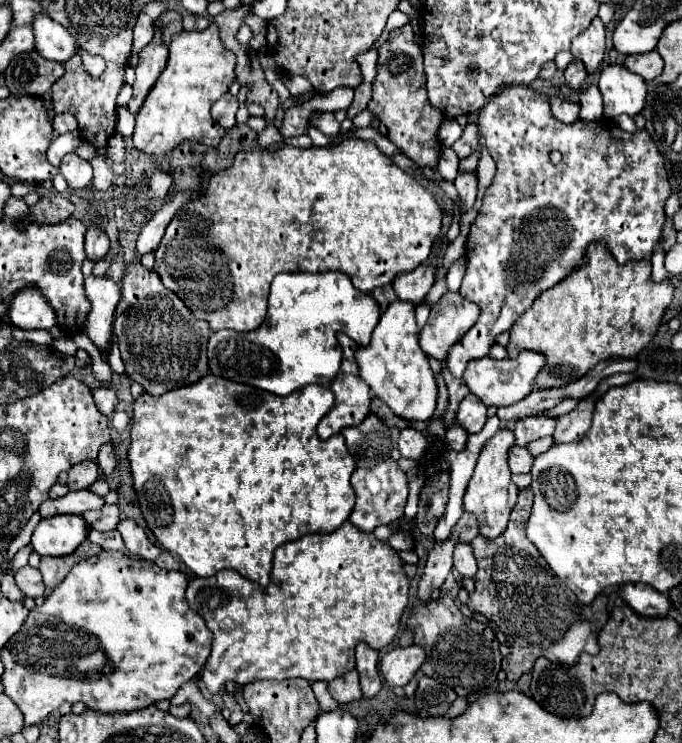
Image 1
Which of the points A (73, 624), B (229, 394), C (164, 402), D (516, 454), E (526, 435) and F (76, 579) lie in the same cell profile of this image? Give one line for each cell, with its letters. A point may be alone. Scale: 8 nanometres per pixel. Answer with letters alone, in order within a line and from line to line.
A F
B C
D
E

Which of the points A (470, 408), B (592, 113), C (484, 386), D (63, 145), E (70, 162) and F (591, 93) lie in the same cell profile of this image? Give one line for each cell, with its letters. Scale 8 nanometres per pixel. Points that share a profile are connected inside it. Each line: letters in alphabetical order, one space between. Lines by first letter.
A
B F
C
D
E

